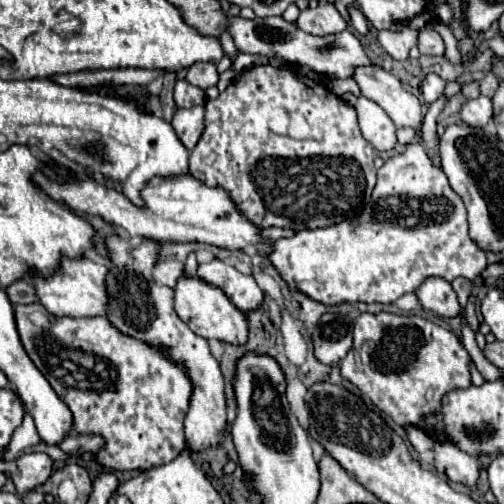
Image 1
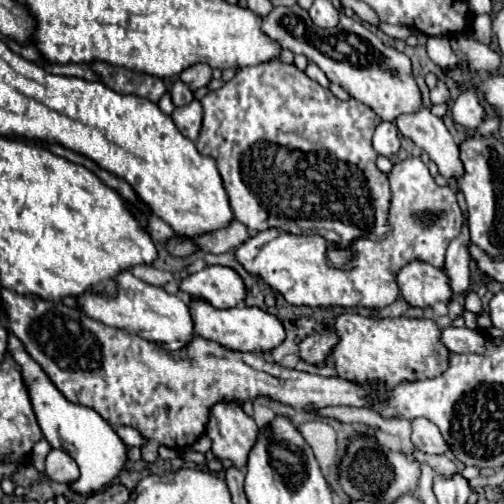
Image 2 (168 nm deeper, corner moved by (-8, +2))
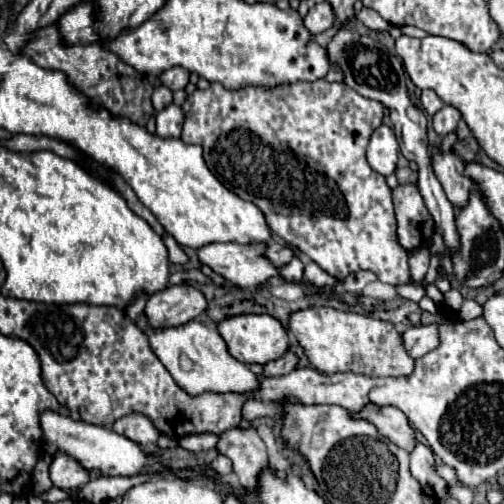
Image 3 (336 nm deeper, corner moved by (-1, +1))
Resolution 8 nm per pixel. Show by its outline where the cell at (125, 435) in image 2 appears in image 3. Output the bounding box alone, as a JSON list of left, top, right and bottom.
[113,414,159,448]

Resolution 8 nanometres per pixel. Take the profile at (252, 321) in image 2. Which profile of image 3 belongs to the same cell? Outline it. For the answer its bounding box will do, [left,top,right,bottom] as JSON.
[217,314,289,364]

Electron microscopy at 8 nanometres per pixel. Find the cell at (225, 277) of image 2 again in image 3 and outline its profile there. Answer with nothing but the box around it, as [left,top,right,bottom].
[145,284,207,328]

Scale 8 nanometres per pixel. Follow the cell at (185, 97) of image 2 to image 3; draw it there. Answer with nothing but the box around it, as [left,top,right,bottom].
[153,86,173,112]

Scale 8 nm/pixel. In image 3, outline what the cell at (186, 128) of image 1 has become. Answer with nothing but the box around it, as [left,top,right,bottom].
[157,104,185,138]

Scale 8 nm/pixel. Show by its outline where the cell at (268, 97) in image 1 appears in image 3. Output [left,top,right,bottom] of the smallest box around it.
[181,80,411,286]

